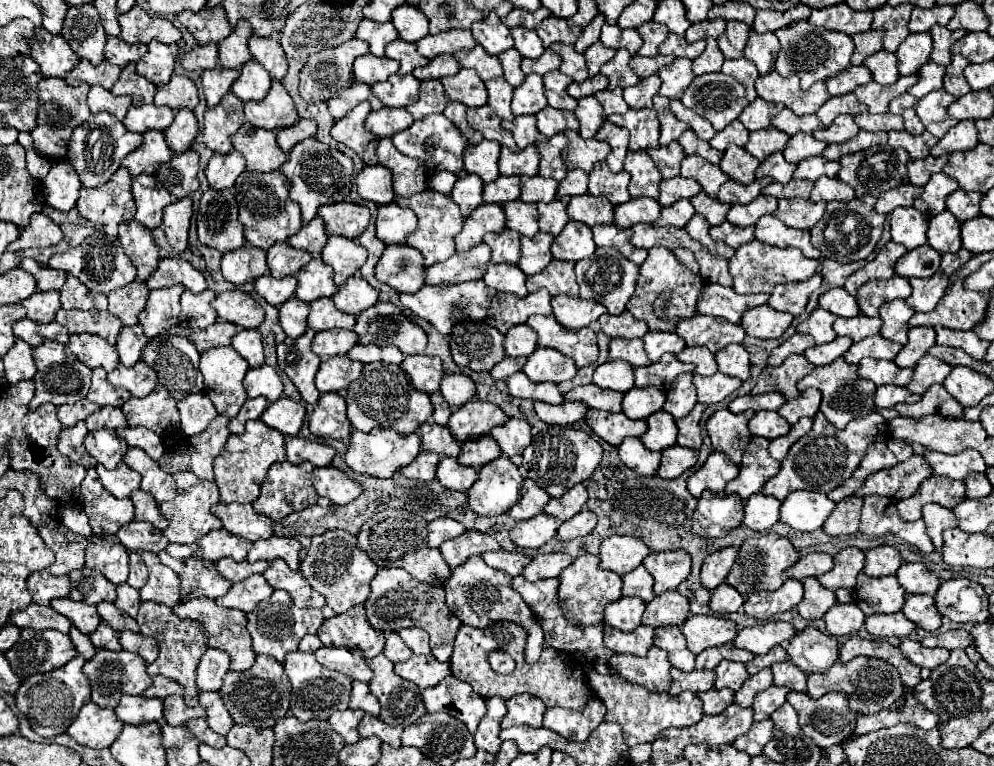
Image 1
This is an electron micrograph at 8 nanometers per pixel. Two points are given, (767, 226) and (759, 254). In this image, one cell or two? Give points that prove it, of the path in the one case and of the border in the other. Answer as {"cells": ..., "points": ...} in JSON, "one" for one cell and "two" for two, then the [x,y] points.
{"cells":"two","points":[[755,240],[761,241],[763,244],[773,245],[774,247],[779,248],[795,247],[800,249],[804,257],[807,257],[808,259],[819,260]]}

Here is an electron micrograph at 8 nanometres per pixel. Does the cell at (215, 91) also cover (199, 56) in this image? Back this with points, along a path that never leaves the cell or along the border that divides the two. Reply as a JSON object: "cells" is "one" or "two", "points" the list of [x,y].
{"cells":"two","points":[[201,72],[210,69],[215,69],[219,66]]}

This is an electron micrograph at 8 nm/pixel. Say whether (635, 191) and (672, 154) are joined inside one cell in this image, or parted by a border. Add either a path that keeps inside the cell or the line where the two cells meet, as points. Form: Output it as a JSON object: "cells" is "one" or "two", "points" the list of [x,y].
{"cells":"two","points":[[647,150],[663,180]]}

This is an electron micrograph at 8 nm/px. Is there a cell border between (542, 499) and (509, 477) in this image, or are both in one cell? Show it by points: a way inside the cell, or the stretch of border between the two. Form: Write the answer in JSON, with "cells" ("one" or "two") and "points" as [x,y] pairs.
{"cells":"two","points":[[508,512],[514,505],[516,505],[516,503],[518,503],[519,498],[521,498],[520,489],[522,489],[522,485],[524,485],[525,478]]}

